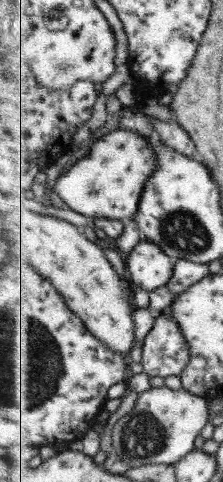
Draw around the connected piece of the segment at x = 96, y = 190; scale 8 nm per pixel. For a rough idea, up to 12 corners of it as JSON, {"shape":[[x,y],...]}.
{"shape":[[119,128],[51,185],[83,215],[138,214],[160,168],[152,136]]}

